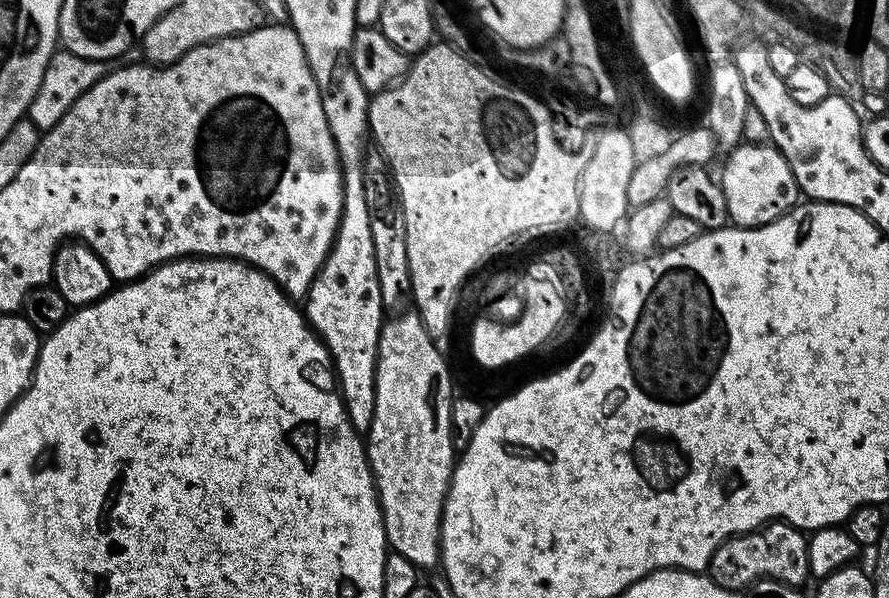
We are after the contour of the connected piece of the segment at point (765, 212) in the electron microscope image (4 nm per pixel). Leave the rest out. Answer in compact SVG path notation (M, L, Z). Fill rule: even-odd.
M771 143L742 144L741 148L736 148L729 154L728 161L724 164L724 173L718 176L718 183L726 198L729 221L742 228L761 228L796 207L796 179L786 158Z

